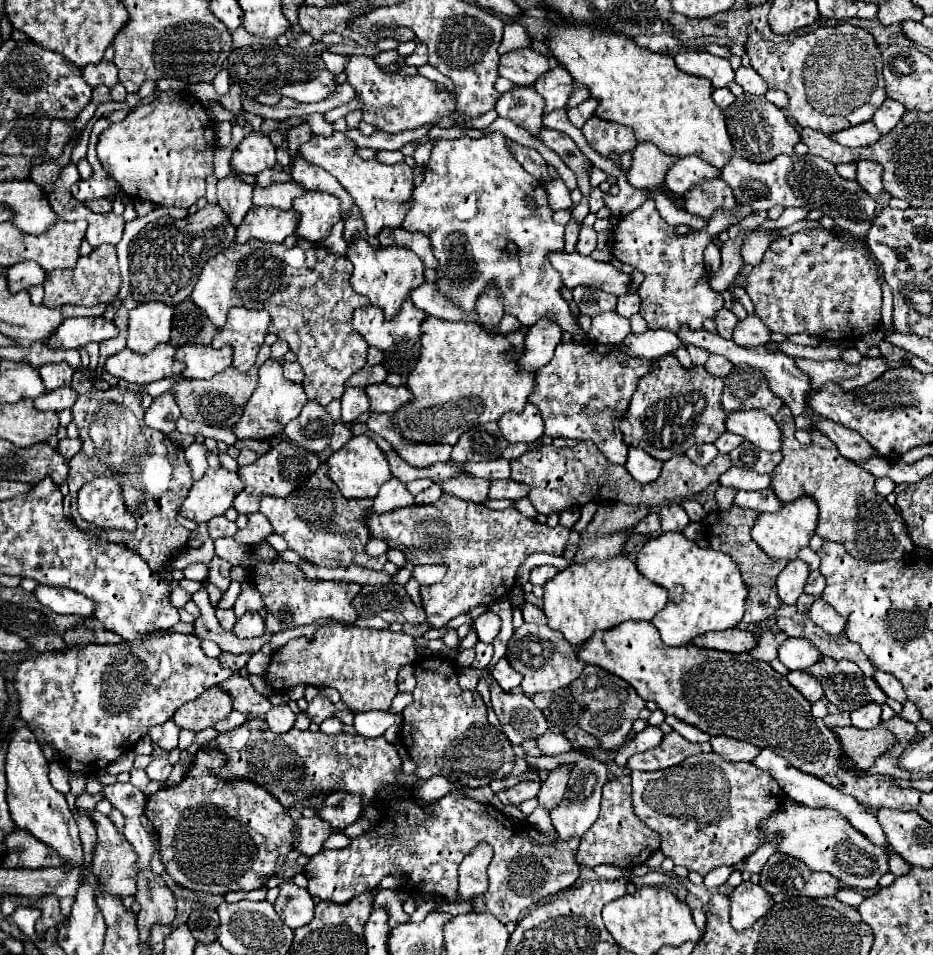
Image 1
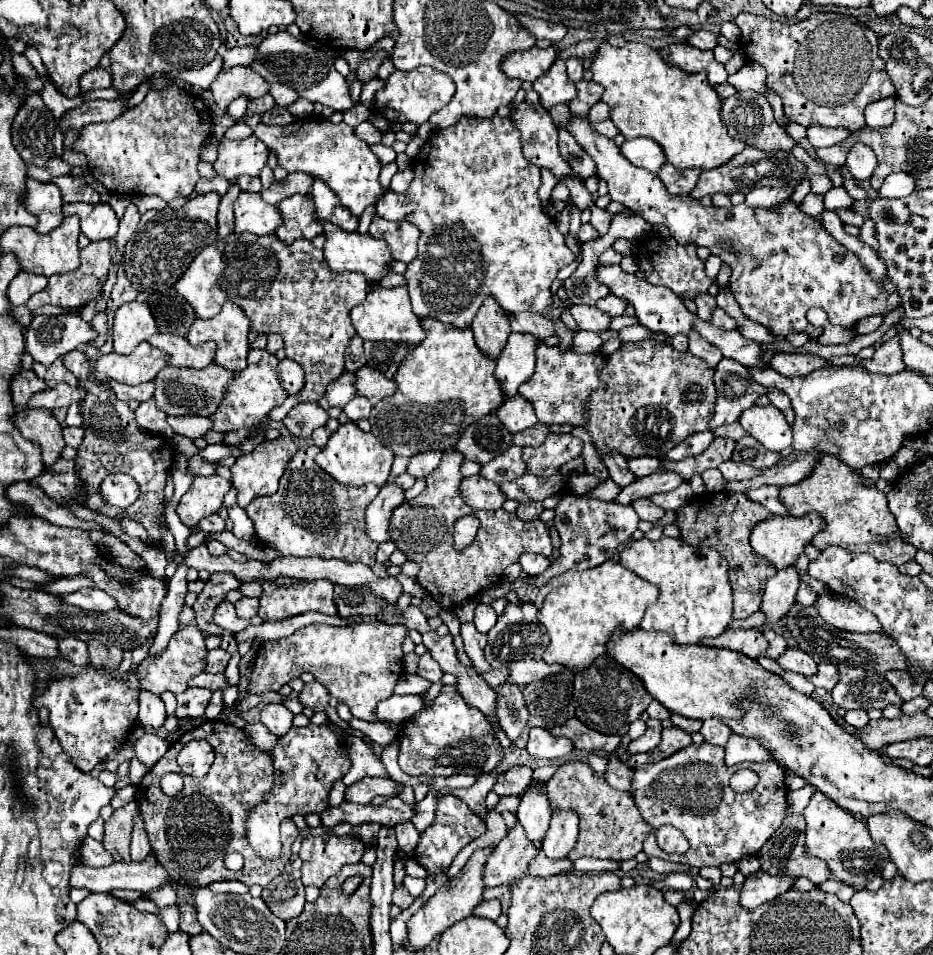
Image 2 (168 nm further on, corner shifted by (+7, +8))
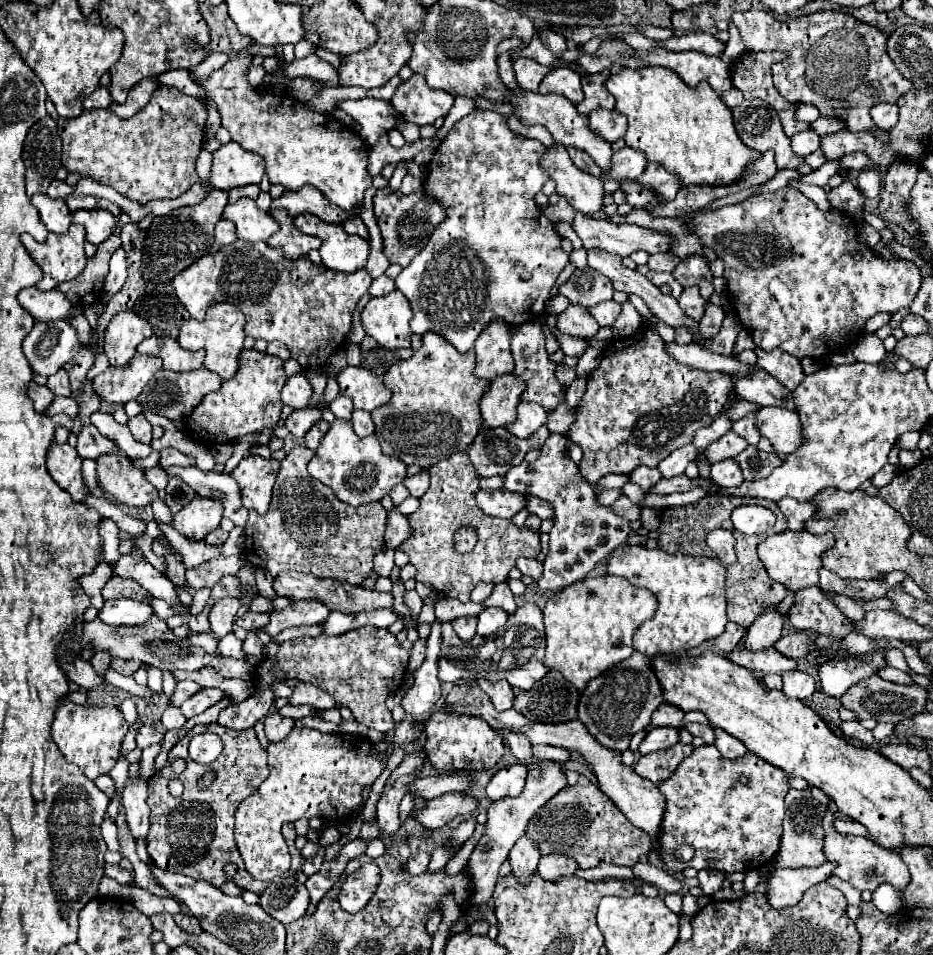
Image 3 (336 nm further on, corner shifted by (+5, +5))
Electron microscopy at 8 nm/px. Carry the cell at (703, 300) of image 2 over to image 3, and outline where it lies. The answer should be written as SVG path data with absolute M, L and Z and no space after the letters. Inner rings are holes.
M686 287L678 299L680 309L694 321L698 321L698 317L702 317L702 307L706 307L706 301L702 301L698 287Z

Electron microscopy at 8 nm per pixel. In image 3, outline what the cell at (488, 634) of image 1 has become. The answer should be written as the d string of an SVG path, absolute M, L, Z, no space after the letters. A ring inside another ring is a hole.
M500 607L482 609L482 613L478 615L478 635L482 635L482 637L494 635L498 629L502 629L506 625L508 617L510 615Z

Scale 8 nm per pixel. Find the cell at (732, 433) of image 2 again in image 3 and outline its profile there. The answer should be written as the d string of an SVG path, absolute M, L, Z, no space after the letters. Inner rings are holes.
M756 411L754 413L748 413L746 417L742 417L740 421L736 421L734 425L732 425L732 429L738 433L738 435L742 435L750 445L758 445L758 441L760 441L760 431L758 431L758 427L756 427Z

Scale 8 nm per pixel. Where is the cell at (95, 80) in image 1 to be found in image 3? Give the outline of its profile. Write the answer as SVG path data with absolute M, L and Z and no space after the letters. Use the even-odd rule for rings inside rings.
M98 87L90 97L86 97L84 103L84 111L92 111L92 109L106 109L110 107L112 97L108 93L108 87Z

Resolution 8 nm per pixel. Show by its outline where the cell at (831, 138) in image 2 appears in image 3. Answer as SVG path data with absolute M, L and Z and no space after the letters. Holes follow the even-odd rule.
M802 131L792 137L792 151L800 157L806 157L820 149L820 137L814 131Z

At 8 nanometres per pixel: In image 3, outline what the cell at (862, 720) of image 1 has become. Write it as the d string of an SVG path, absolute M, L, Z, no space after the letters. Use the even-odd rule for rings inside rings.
M844 721L844 723L840 725L840 731L842 731L846 737L856 739L856 741L862 741L862 743L866 743L866 745L872 745L872 743L874 743L872 733L870 733L868 729L864 729L858 721Z

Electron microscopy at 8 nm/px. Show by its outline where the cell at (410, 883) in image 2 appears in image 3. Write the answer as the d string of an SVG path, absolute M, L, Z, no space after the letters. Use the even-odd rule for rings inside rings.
M416 853L412 859L408 859L406 869L412 875L420 875L420 873L424 873L428 869L428 861L430 861L430 855L428 853Z

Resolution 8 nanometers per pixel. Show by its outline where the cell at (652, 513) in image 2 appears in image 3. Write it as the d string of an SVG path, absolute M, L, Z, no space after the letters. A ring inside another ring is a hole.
M620 495L620 497L610 505L610 509L612 509L618 517L622 517L622 519L628 519L628 521L640 519L640 507L634 505L626 495Z

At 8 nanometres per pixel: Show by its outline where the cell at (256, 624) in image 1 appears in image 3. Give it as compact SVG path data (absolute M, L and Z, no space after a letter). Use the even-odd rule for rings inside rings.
M236 597L220 599L210 607L210 629L218 639L232 633L232 621L238 607L240 607L240 601Z

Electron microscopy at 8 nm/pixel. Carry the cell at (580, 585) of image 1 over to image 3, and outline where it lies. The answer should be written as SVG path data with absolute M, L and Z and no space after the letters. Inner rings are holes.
M594 577L576 581L554 593L544 609L546 625L546 655L544 665L560 671L578 691L584 691L588 681L618 665L634 653L632 637L636 629L654 617L658 601L646 589L638 589L622 577Z

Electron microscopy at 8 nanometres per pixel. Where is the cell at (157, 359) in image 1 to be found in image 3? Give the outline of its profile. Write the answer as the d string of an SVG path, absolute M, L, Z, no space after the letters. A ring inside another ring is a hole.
M134 355L124 367L108 367L92 381L92 387L100 399L114 405L124 405L142 393L144 385L158 369L162 369L162 361L158 361L158 357Z

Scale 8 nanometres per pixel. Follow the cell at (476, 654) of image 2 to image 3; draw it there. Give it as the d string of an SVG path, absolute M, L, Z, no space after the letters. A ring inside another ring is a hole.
M456 617L450 623L462 641L470 641L476 635L476 617Z

